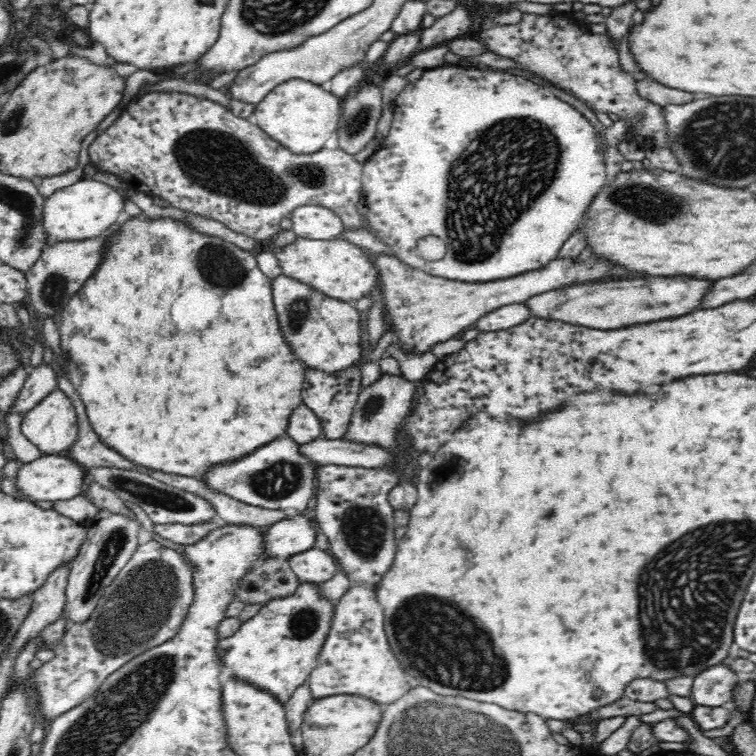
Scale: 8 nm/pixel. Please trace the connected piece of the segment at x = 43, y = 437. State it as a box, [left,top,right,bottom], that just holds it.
[21,390,79,456]

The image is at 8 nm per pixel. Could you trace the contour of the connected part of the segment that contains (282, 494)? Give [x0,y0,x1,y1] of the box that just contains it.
[196,438,315,512]

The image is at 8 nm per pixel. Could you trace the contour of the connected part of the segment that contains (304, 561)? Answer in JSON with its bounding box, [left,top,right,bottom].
[287,547,339,585]

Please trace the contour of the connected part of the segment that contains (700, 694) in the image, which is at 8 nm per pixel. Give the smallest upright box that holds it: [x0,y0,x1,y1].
[691,665,740,707]

